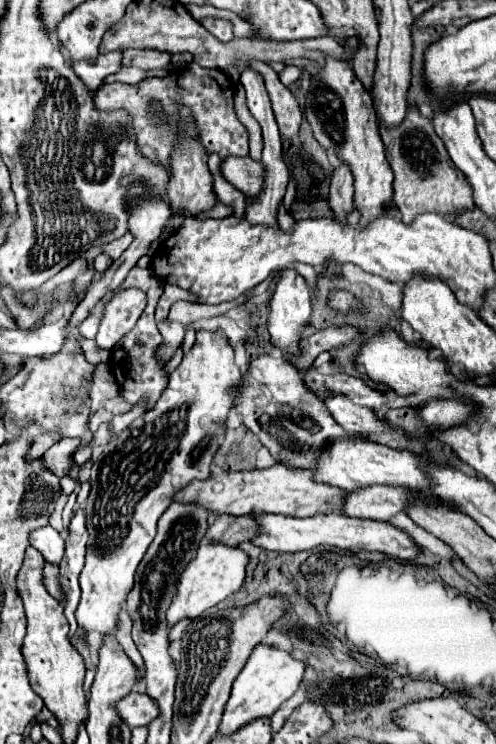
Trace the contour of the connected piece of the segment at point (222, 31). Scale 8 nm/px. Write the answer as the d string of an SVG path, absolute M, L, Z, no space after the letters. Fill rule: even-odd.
M204 18L202 26L208 28L210 34L214 34L222 42L230 42L234 38L232 34L232 24L228 20L218 20L218 18Z

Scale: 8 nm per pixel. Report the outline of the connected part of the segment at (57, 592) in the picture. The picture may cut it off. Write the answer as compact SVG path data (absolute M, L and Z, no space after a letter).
M46 564L46 568L44 568L44 584L48 586L48 592L52 592L52 596L56 600L60 600L62 586L58 584L58 570L54 570L54 566L50 566L50 564Z

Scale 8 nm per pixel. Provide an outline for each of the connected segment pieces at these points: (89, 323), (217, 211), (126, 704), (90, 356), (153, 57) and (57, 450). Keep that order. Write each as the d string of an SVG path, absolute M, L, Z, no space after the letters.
M102 300L92 312L90 312L90 316L80 324L80 332L86 336L86 338L94 338L96 336L96 330L98 330L98 326L100 326L100 318L102 318L102 308L106 306L106 300Z
M218 202L216 208L212 208L212 212L208 210L208 212L196 214L196 216L198 216L198 218L208 218L208 216L212 216L212 218L224 218L224 216L230 216L230 214L232 214L232 210L230 210L228 206L224 206L222 202Z
M130 692L126 698L118 702L116 710L122 716L122 720L130 724L130 728L150 726L150 722L160 716L158 704L154 704L154 700L146 696L146 692Z
M92 340L82 342L82 350L86 352L86 360L91 364L110 364L111 351L98 350L96 344L92 344Z
M140 48L140 50L124 50L124 60L122 64L128 66L134 62L134 66L140 66L142 70L152 70L152 68L164 68L170 64L172 54L170 52L158 52L150 48Z
M62 438L60 442L56 442L54 446L50 446L44 454L46 460L46 468L50 468L56 476L64 476L68 474L68 470L72 468L74 460L72 454L76 450L76 446L80 444L80 438Z

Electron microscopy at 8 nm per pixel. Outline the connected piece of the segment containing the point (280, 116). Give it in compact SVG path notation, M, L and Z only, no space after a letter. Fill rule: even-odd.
M250 60L250 68L260 72L264 78L272 110L274 110L276 122L280 126L280 136L286 140L294 140L300 134L300 126L304 120L304 114L302 114L294 94L280 82L278 74L268 64L262 64L258 60Z

